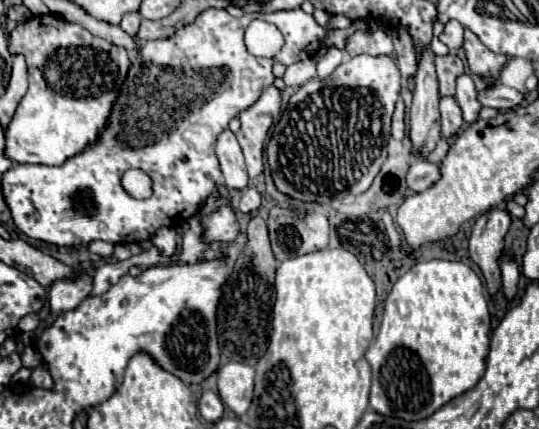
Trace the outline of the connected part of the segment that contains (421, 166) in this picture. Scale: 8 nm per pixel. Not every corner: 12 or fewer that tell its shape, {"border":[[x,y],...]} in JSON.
{"border":[[414,161],[406,185],[412,191],[428,189],[440,177],[438,165]]}

